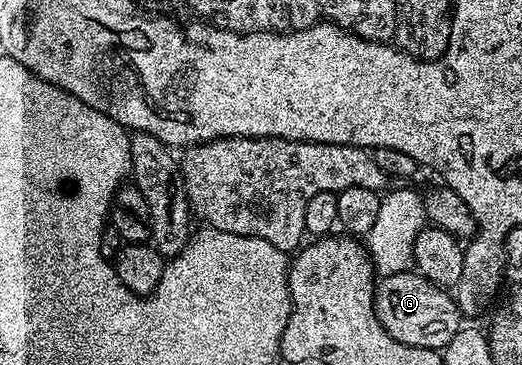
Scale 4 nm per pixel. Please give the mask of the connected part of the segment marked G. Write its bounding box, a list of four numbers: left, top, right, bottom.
[374,270,464,348]

